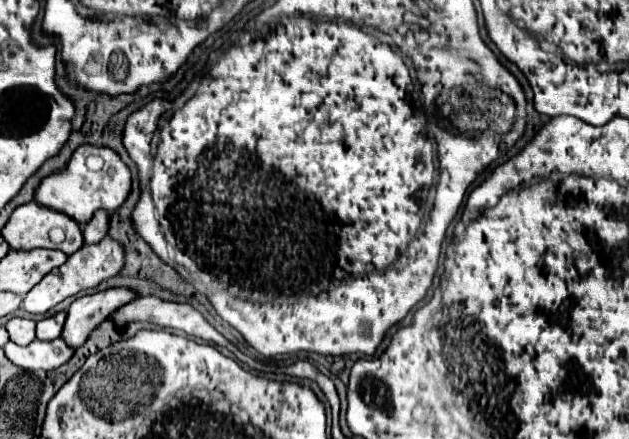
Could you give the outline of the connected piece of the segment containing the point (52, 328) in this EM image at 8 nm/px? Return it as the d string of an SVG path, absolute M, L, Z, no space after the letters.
M59 312L51 318L45 318L37 322L37 340L55 340L55 336L61 334L65 322L65 312Z

